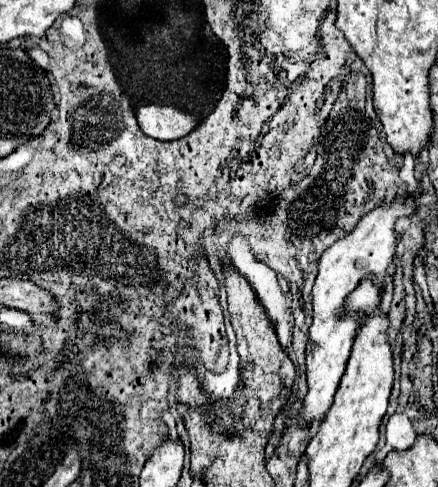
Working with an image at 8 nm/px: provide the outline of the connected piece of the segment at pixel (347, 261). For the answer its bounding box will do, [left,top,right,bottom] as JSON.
[298,196,414,426]

